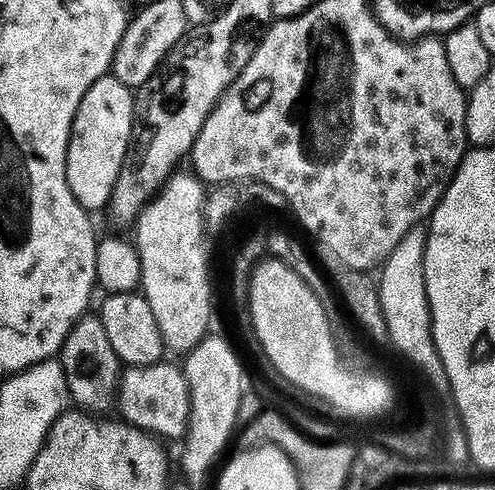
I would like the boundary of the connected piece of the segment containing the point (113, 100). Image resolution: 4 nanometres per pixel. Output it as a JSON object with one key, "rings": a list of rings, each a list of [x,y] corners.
{"rings":[[[111,74],[92,83],[82,102],[78,102],[66,146],[66,182],[85,210],[103,209],[107,205],[134,136],[135,119],[133,89]]]}

